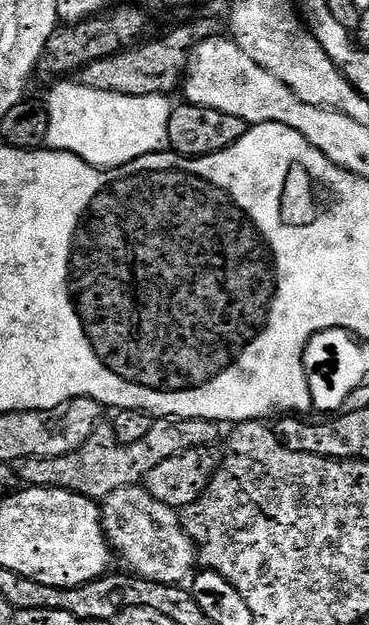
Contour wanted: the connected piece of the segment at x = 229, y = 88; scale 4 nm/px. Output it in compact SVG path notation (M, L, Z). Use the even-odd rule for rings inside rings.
M225 38L204 39L192 51L183 80L183 92L189 98L186 100L249 119L254 115L289 115L289 111L297 111L297 103L289 99L293 87L280 74L254 59L248 50L244 51L235 40Z

